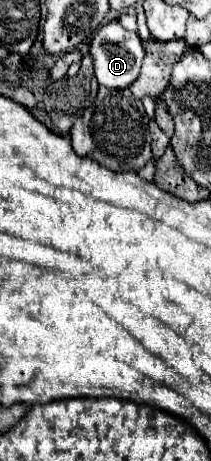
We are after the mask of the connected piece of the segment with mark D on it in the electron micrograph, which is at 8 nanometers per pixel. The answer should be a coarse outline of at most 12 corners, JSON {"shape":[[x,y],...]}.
{"shape":[[118,19],[90,41],[100,85],[126,89],[138,79],[144,45]]}

